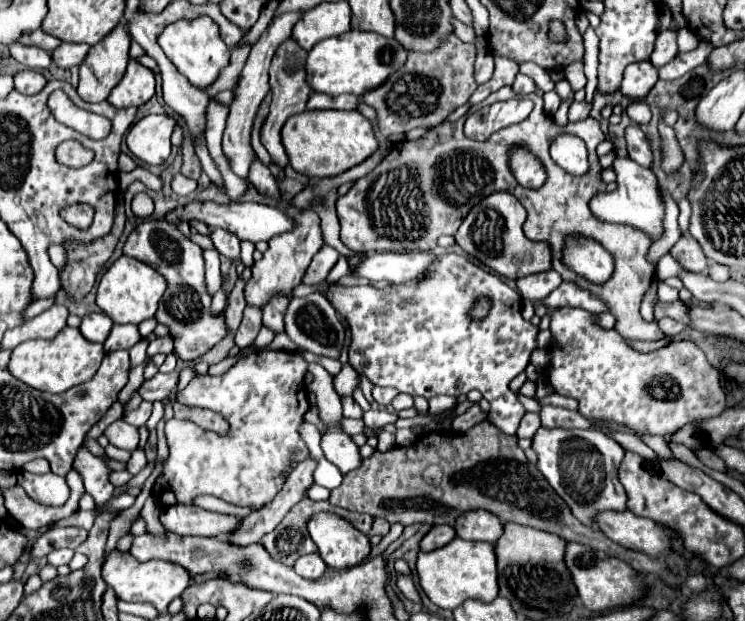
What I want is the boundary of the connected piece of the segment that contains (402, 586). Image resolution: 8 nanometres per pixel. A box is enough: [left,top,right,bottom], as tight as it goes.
[397,573,421,603]

